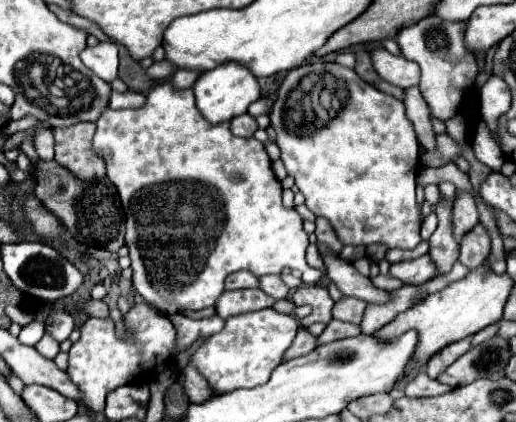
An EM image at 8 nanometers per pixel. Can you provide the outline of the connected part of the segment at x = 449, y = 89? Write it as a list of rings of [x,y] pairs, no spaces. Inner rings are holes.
[[[426,16],[414,26],[408,26],[398,32],[396,42],[404,58],[418,62],[420,66],[420,92],[430,106],[430,112],[440,118],[452,118],[462,102],[462,96],[478,74],[478,64],[474,56],[464,46],[466,22],[448,22],[440,16]]]

